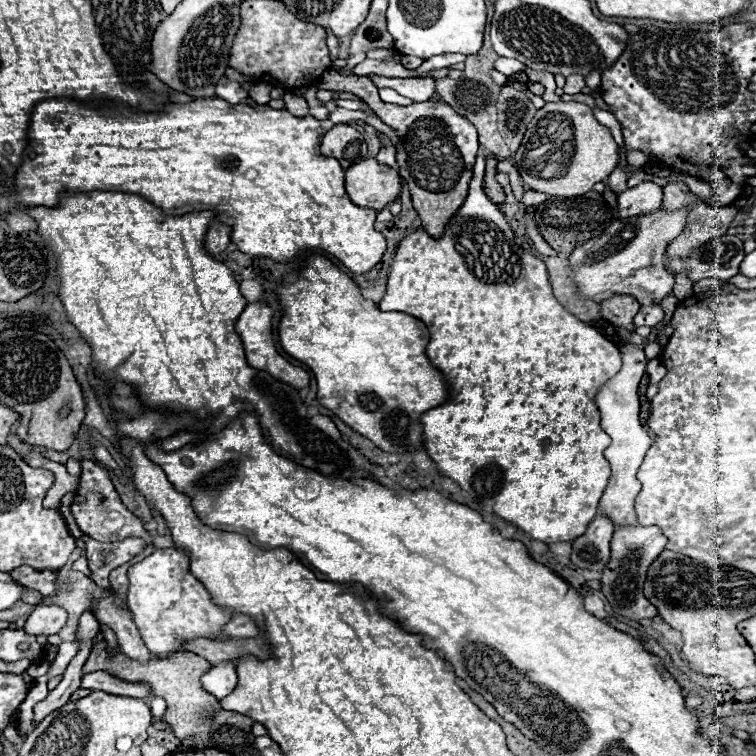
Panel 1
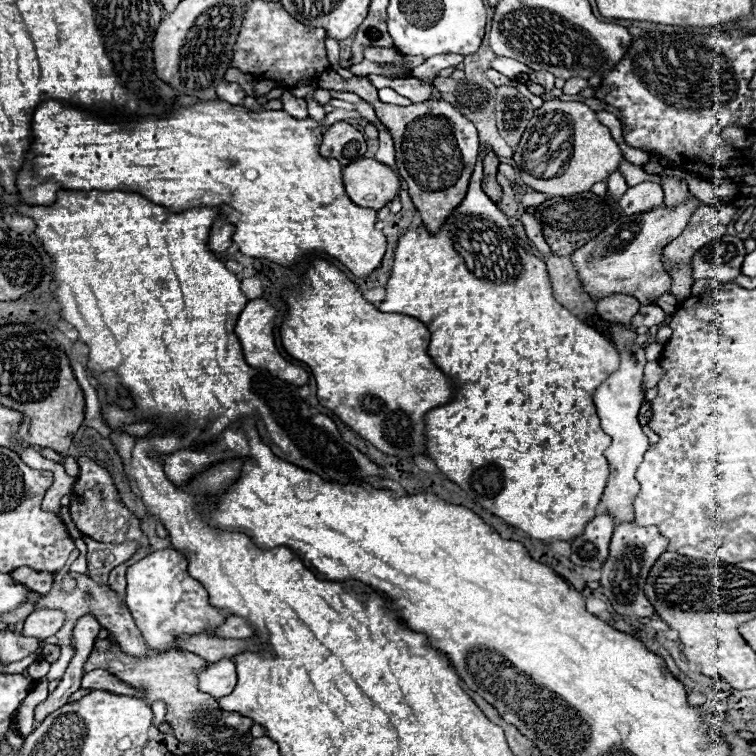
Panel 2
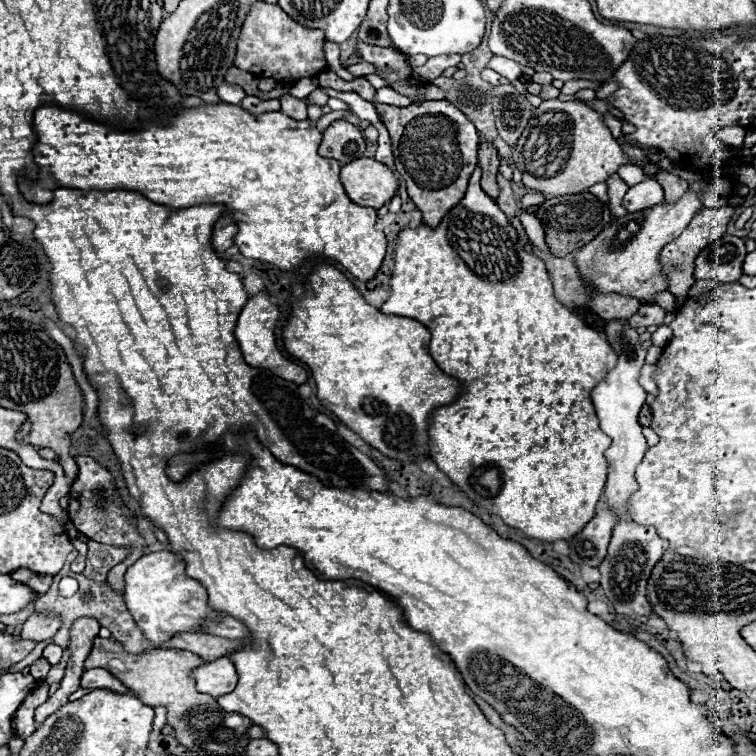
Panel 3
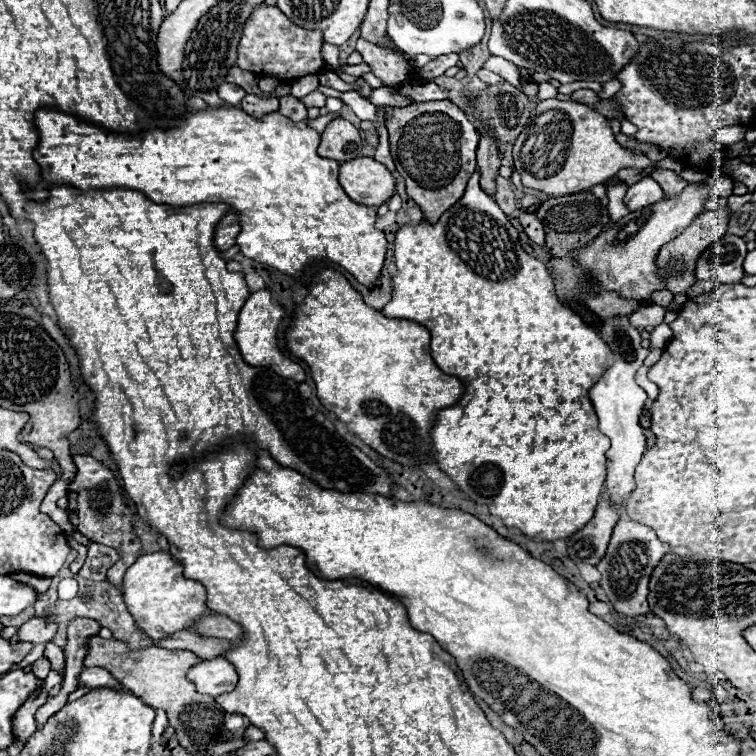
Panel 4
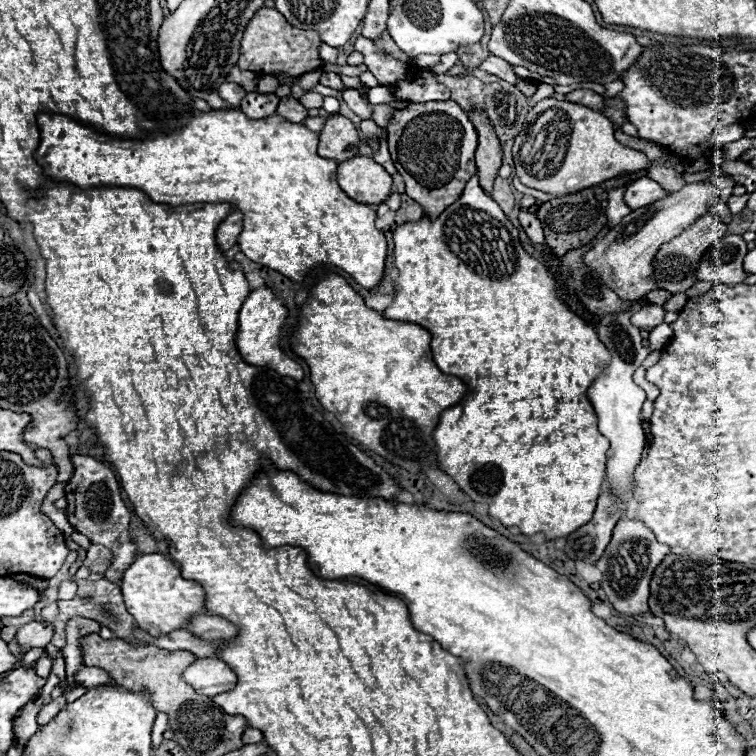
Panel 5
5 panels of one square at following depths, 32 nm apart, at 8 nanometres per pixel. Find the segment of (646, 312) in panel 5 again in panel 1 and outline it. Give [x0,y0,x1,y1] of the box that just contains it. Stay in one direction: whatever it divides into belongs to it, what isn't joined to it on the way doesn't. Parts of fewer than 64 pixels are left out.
[634,306,664,328]

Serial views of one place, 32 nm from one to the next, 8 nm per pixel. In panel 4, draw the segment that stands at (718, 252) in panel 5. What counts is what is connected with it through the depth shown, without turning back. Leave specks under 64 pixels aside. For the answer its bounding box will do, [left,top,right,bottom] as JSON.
[696,234,748,284]

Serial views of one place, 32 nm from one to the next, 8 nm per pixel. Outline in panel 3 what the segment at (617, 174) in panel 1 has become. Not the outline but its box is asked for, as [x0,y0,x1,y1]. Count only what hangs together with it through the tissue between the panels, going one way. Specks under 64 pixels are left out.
[606,174,628,216]

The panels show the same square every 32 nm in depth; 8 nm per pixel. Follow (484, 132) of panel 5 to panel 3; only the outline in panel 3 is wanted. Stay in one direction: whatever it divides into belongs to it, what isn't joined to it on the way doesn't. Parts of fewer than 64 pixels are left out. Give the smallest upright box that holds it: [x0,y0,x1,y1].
[478,142,500,198]

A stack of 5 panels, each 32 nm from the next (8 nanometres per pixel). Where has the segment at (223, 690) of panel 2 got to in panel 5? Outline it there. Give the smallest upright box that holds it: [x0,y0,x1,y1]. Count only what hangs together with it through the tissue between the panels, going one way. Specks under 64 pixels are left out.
[184,658,236,696]

